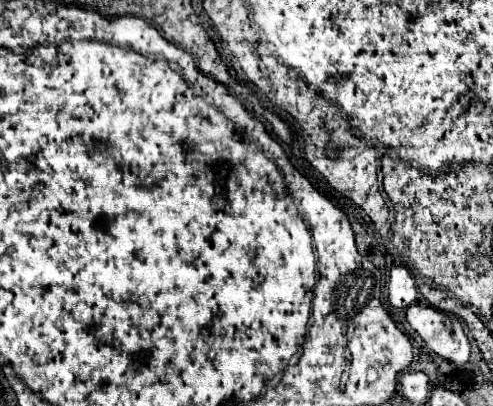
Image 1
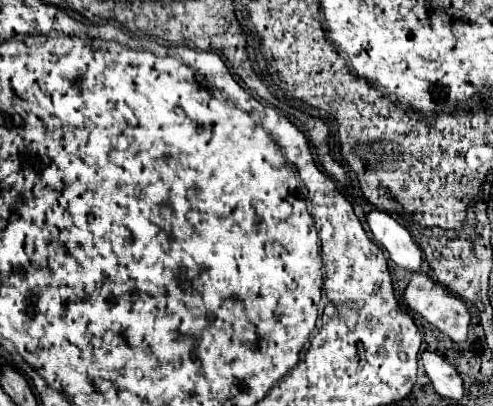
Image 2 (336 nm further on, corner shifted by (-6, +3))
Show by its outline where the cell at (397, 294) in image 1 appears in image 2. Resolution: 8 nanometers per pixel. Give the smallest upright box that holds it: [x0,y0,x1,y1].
[366,210,422,272]

